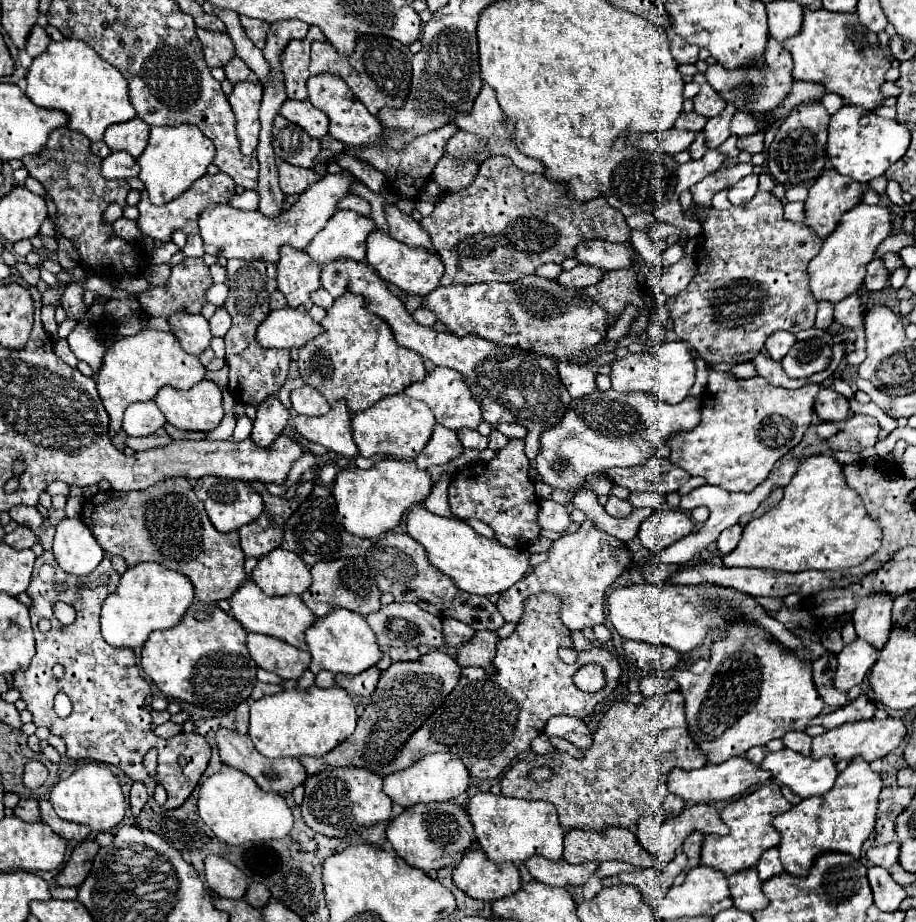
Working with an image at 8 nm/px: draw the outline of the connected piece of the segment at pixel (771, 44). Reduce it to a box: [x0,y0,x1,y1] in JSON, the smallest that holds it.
[706,38,794,120]

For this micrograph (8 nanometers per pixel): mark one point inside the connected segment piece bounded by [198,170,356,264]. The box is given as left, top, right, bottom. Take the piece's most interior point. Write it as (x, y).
(228, 232)

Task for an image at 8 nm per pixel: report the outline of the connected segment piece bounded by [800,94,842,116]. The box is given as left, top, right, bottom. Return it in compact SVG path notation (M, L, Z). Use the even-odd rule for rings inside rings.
M824 94L822 98L810 98L810 100L800 102L800 104L810 104L810 102L818 102L818 104L822 104L822 106L828 110L828 114L830 114L830 116L832 116L832 114L836 114L836 112L838 112L838 108L842 106L842 100L840 100L836 94Z

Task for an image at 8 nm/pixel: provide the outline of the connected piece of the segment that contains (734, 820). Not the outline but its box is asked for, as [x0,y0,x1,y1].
[702,784,792,876]

